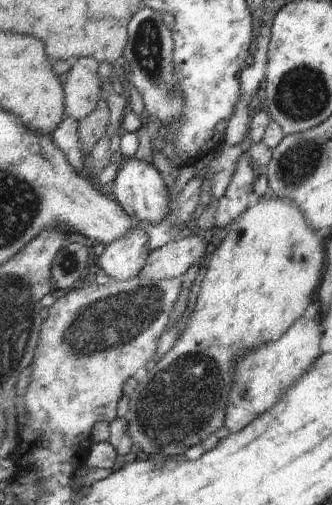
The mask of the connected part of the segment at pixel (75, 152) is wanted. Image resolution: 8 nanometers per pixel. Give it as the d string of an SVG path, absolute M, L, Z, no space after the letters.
M64 116L60 125L51 133L52 141L65 153L68 163L77 174L86 174L85 151L78 137L78 122L70 116Z

